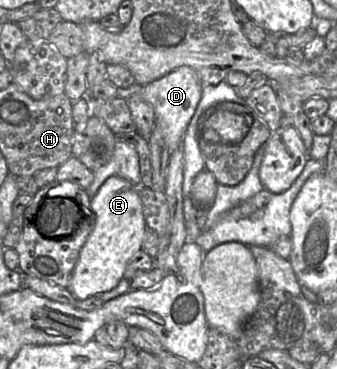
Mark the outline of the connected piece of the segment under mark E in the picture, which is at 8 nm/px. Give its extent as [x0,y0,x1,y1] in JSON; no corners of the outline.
[69,176,146,300]

